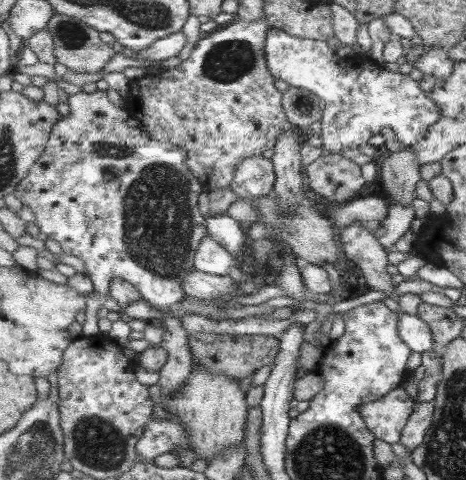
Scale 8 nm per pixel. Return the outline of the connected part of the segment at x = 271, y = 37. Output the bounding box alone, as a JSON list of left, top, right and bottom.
[267,28,444,153]

